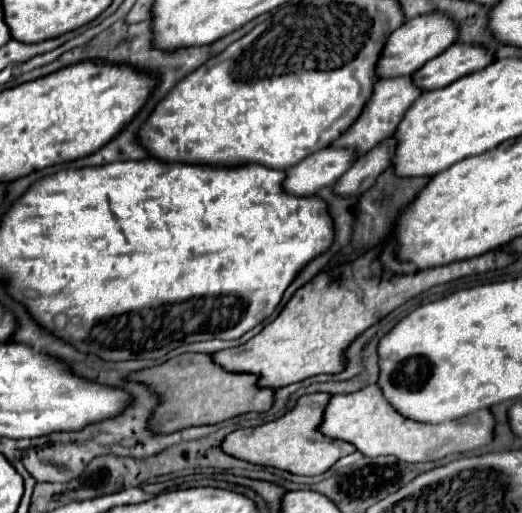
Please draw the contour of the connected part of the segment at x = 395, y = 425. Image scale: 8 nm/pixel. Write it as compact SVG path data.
M376 384L366 386L352 394L332 396L324 420L320 424L320 434L334 440L344 440L356 446L364 456L396 456L402 462L434 462L454 452L468 452L486 446L492 440L494 416L488 410L478 410L460 420L450 420L442 424L420 424L408 420L394 412L394 408L384 400Z

